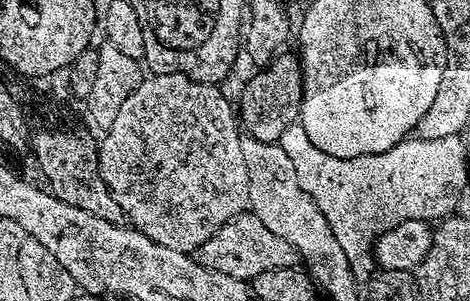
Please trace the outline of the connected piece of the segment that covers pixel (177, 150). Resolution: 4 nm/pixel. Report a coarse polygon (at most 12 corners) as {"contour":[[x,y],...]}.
{"contour":[[178,71],[119,105],[97,160],[122,216],[200,252],[246,214],[239,115]]}

